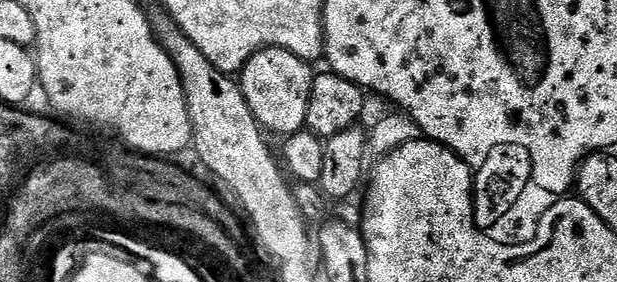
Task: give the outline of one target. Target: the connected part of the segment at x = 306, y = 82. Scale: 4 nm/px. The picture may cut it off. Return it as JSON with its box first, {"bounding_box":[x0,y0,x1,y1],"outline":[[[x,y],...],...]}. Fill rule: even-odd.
{"bounding_box":[239,49,314,138],"outline":[[[260,49],[241,70],[239,84],[257,124],[270,134],[281,133],[280,136],[286,138],[305,129],[307,103],[311,99],[314,76],[314,66],[291,55],[291,51]]]}

